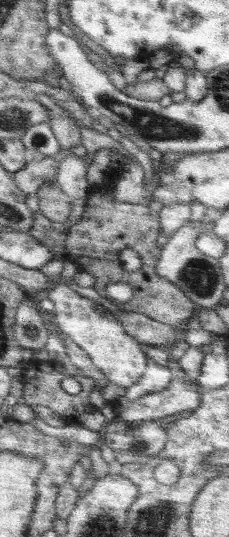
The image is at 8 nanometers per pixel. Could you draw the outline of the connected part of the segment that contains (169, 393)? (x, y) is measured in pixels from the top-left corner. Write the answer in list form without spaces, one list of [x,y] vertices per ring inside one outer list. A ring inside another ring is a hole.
[[[173,376],[171,382],[160,391],[145,393],[141,398],[130,401],[120,396],[112,401],[118,419],[140,424],[159,420],[181,411],[194,411],[201,402],[201,394],[193,386],[195,380],[183,380]]]

